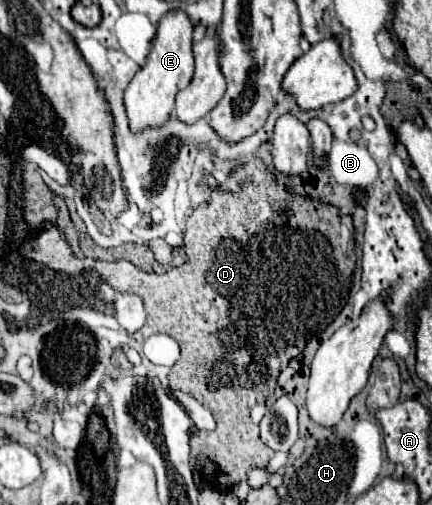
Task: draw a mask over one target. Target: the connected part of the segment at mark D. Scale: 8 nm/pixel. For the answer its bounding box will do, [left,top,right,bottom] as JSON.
[22,157,356,489]

